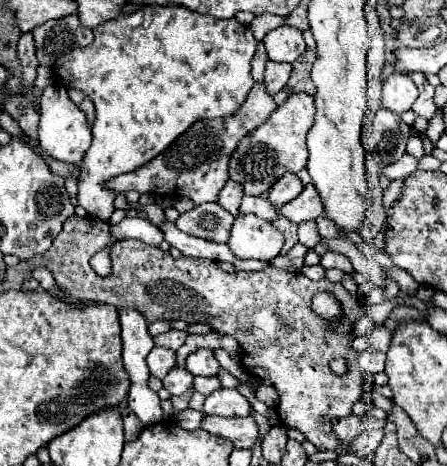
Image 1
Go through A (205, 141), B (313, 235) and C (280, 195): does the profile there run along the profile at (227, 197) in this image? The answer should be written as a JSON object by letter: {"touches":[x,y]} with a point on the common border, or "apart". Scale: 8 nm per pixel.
{"A":{"touches":[220,190]},"B":"apart","C":"apart"}

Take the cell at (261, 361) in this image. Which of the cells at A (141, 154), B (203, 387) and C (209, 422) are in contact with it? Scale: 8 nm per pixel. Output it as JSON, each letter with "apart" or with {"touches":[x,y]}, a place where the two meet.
{"A":{"touches":[97,218]},"B":"apart","C":"apart"}

